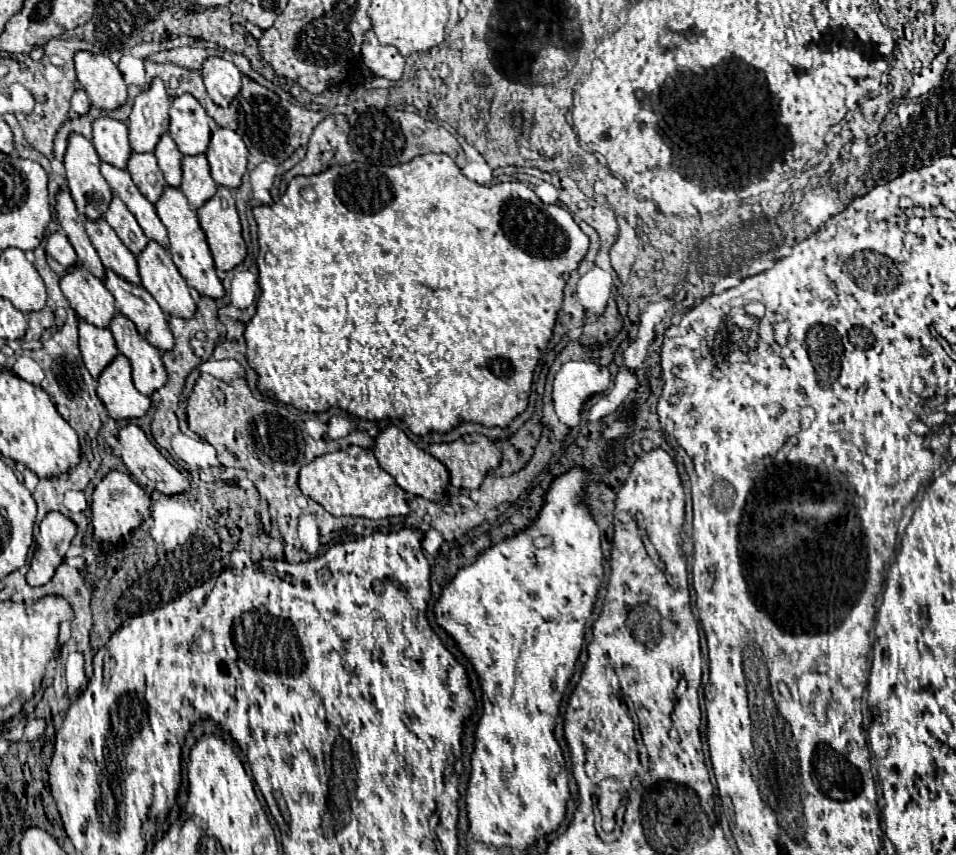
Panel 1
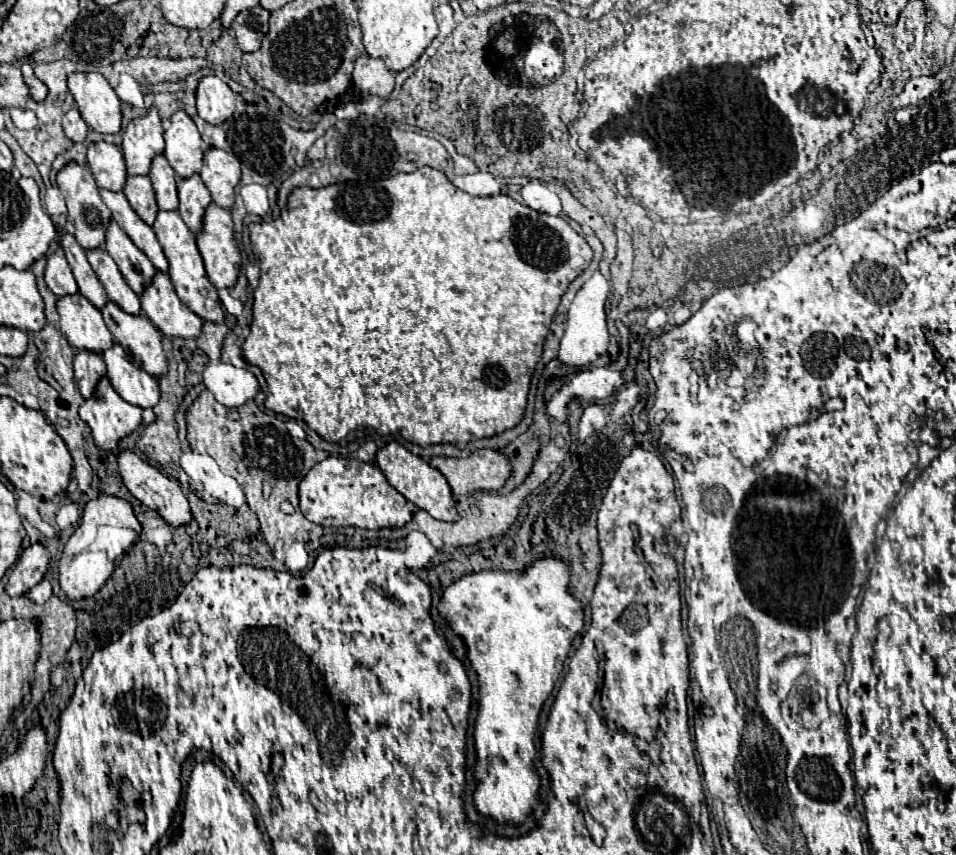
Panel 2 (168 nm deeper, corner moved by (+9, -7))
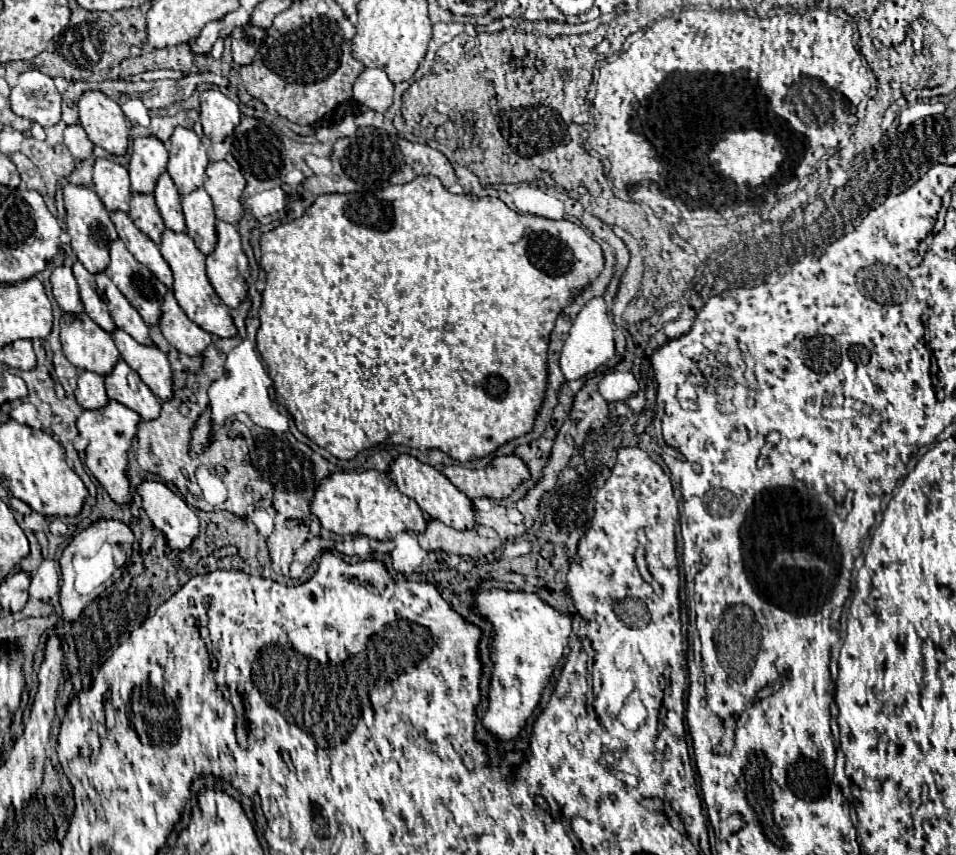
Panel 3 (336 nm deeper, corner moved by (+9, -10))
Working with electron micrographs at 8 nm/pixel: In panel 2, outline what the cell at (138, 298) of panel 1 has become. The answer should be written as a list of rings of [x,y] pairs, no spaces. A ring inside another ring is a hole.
[[[107,303],[103,319],[115,341],[139,363],[151,377],[159,379],[167,373],[167,357],[161,345],[161,333],[143,315],[127,315],[115,303]]]

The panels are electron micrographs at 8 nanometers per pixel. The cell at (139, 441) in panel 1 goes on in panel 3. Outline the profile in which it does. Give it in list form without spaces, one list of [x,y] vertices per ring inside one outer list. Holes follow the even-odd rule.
[[[145,480],[137,486],[137,494],[153,526],[165,534],[173,550],[185,550],[199,534],[197,514],[165,482]]]

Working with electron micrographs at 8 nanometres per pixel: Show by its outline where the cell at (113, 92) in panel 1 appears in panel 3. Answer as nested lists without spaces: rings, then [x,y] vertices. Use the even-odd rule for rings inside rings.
[[[87,90],[81,94],[79,122],[95,146],[111,154],[127,152],[129,122],[119,104],[101,90]]]

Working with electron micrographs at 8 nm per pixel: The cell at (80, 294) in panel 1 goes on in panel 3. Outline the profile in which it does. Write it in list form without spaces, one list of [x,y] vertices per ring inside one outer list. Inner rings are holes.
[[[85,312],[63,314],[61,344],[67,360],[83,370],[109,374],[119,360],[119,350],[109,332],[97,326]]]

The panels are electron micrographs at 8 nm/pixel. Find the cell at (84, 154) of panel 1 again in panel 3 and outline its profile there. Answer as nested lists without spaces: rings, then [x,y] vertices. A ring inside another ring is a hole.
[[[65,184],[63,186],[63,200],[65,200],[65,230],[71,236],[71,248],[81,260],[81,264],[91,272],[97,274],[107,268],[109,264],[109,242],[117,238],[115,226],[109,218],[107,208],[99,200],[99,196],[89,186],[77,186],[77,184]]]

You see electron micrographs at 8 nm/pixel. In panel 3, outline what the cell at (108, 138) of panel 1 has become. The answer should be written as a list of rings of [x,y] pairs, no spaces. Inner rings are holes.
[[[97,158],[93,166],[93,190],[109,212],[129,210],[129,174],[121,164],[107,158]]]

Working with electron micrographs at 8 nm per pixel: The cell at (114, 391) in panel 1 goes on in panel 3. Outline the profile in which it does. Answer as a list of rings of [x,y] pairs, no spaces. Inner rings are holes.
[[[109,400],[107,406],[97,408],[97,410],[83,410],[83,414],[77,420],[79,434],[89,440],[85,464],[117,504],[131,502],[129,480],[125,476],[125,470],[127,470],[127,452],[129,452],[133,436],[137,434],[139,422],[141,422],[141,416],[137,412],[133,412],[131,408],[115,400]]]

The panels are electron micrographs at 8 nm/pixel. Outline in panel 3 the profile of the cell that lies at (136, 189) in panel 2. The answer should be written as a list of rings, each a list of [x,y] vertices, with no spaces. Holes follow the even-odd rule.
[[[133,194],[129,204],[129,218],[143,234],[147,234],[155,244],[159,244],[165,224],[155,206],[153,194]]]

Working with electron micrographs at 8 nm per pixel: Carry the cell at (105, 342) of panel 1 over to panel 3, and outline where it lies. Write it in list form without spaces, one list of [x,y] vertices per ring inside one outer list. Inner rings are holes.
[[[81,370],[79,378],[77,378],[75,398],[83,408],[89,408],[89,410],[103,408],[109,400],[107,394],[105,394],[103,376],[95,374],[95,372],[89,372],[89,370]]]

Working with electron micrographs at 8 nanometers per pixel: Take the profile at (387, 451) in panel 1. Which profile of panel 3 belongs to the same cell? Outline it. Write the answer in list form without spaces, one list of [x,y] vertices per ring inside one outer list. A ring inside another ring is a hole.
[[[399,454],[389,468],[389,478],[397,484],[397,488],[409,496],[411,500],[415,500],[419,504],[419,508],[423,512],[427,512],[431,518],[455,528],[455,530],[471,530],[475,520],[473,520],[473,506],[471,500],[459,492],[439,470],[435,470],[429,464],[419,462],[415,456],[411,454]]]

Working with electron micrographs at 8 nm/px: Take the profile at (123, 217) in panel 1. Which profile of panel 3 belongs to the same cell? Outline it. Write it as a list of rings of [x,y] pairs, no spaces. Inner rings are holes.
[[[117,238],[115,242],[111,242],[109,254],[111,262],[105,270],[107,276],[135,306],[135,310],[147,324],[157,324],[167,286],[161,284],[147,266],[133,258],[123,240]]]

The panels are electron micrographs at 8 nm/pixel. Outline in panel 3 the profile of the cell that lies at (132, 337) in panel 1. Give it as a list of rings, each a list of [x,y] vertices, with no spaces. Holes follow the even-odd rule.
[[[117,360],[111,374],[105,376],[107,396],[111,400],[117,400],[123,406],[135,410],[143,420],[157,418],[161,412],[161,400],[139,378],[135,384],[131,384],[131,380],[127,378],[129,372],[131,372],[131,368],[127,366],[127,362]]]

